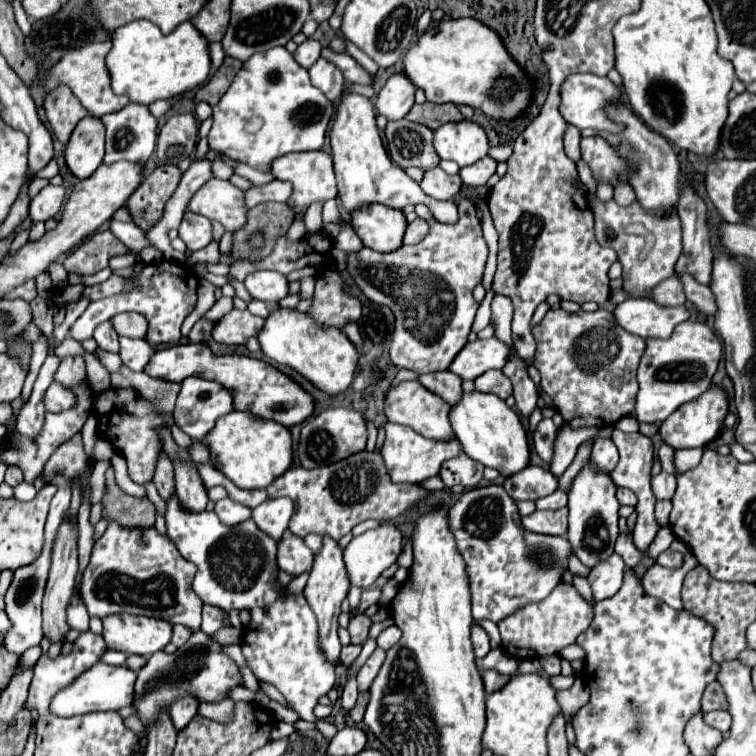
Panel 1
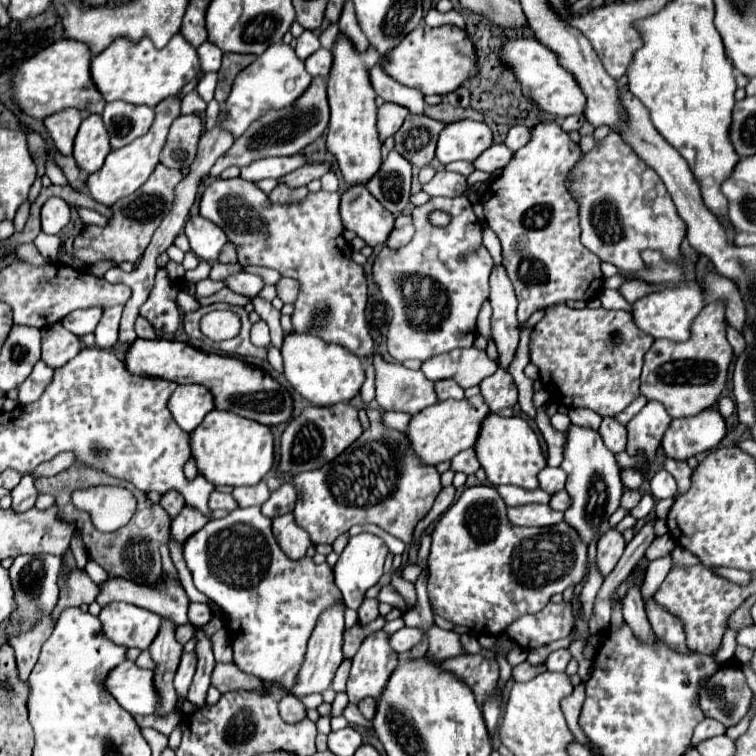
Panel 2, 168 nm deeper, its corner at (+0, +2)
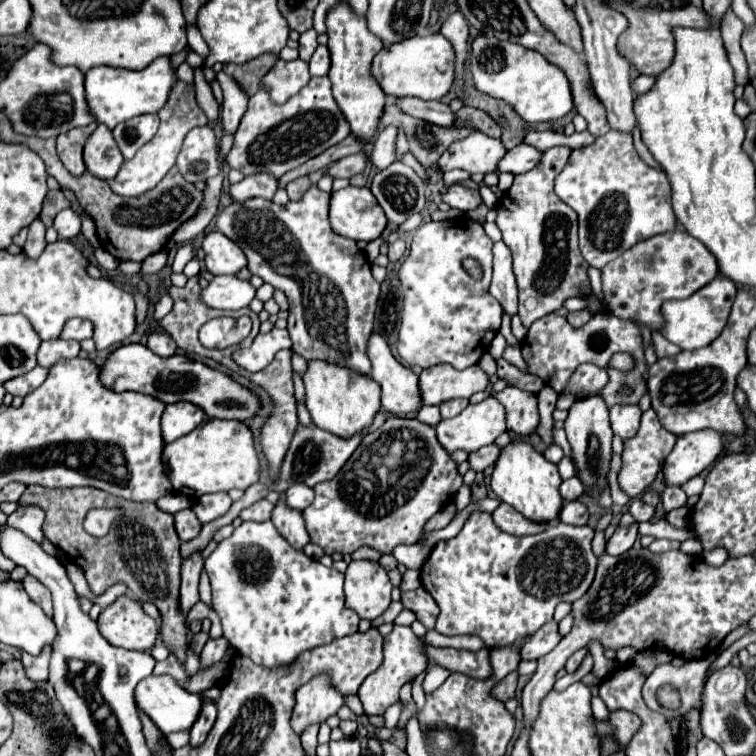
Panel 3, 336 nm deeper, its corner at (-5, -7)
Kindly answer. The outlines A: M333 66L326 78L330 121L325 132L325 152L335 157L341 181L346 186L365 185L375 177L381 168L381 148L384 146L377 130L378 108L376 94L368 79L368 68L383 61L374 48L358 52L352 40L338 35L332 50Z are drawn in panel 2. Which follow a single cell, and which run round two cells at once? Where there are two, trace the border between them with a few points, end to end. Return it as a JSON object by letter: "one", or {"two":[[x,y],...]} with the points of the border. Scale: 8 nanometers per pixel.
{"A":"one"}

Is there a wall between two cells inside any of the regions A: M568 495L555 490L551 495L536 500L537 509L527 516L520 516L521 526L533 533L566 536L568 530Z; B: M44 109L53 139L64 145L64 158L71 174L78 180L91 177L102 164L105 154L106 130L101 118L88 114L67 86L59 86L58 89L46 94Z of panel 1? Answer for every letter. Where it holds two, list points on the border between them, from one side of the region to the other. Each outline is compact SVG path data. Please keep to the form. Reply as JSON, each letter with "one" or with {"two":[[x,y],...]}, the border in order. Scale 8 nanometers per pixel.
{"A":{"two":[[565,507],[551,509],[537,509]]},"B":{"two":[[87,113],[73,128],[65,146]]}}

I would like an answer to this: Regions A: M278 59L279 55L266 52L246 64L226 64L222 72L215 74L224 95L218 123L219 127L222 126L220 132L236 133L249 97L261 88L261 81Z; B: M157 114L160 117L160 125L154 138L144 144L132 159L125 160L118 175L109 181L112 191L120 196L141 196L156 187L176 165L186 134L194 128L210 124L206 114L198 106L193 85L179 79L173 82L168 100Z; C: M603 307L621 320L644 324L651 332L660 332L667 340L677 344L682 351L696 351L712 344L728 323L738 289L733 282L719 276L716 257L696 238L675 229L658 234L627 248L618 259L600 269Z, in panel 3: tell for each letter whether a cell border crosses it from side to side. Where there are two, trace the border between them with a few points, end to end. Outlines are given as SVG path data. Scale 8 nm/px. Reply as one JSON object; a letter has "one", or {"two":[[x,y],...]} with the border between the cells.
{"A":{"two":[[222,71],[227,73],[247,93],[248,97]]},"B":"one","C":{"two":[[718,276],[683,299],[667,300],[661,306],[661,313],[664,319],[661,332]]}}

